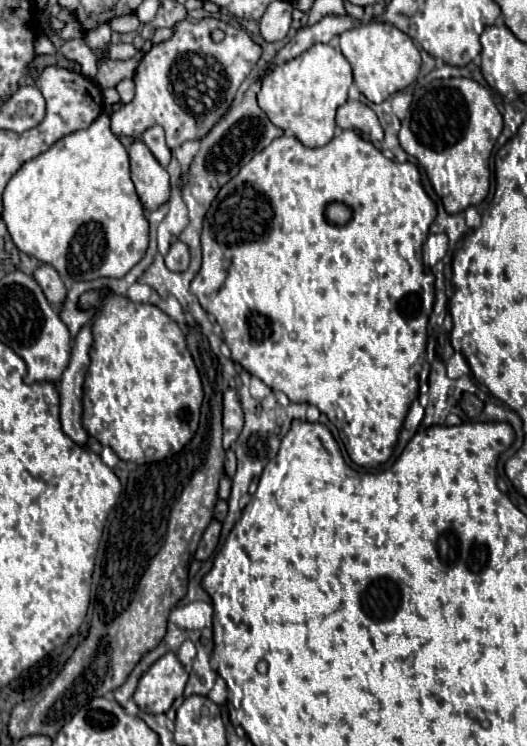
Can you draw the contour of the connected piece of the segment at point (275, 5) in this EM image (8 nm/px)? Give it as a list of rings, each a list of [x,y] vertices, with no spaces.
[[[273,1],[259,21],[261,37],[267,43],[275,43],[275,41],[285,39],[289,33],[289,27],[291,27],[291,13],[293,13],[293,3]]]

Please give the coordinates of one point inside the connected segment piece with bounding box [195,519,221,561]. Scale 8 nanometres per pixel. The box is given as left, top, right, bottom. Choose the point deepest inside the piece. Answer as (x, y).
(211, 536)

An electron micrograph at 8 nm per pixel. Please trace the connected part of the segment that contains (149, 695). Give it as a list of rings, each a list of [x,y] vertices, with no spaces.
[[[169,651],[141,677],[133,701],[145,713],[167,713],[173,701],[183,695],[185,683],[187,671],[179,663],[177,655]]]

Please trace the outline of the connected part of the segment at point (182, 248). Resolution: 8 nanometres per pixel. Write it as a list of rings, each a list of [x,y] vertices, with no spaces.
[[[173,241],[169,253],[165,255],[165,265],[171,271],[185,271],[189,265],[189,247],[183,241]]]

